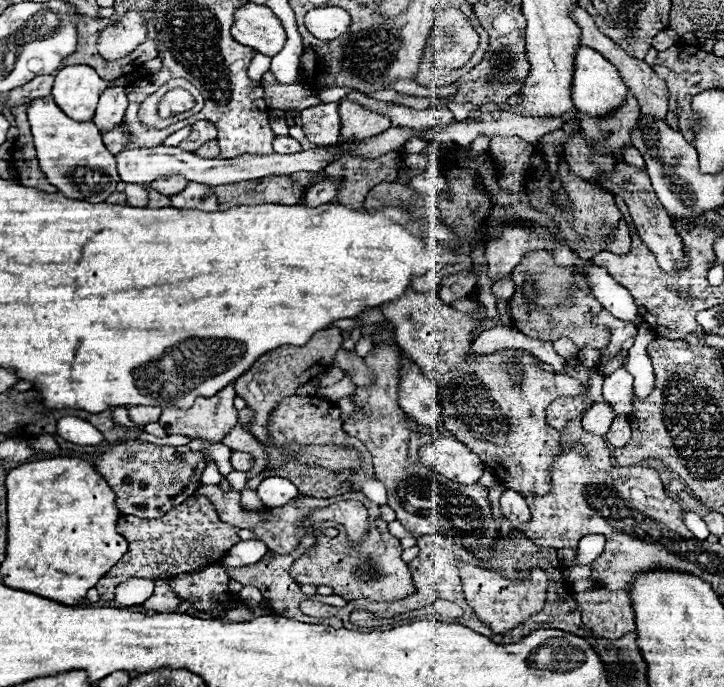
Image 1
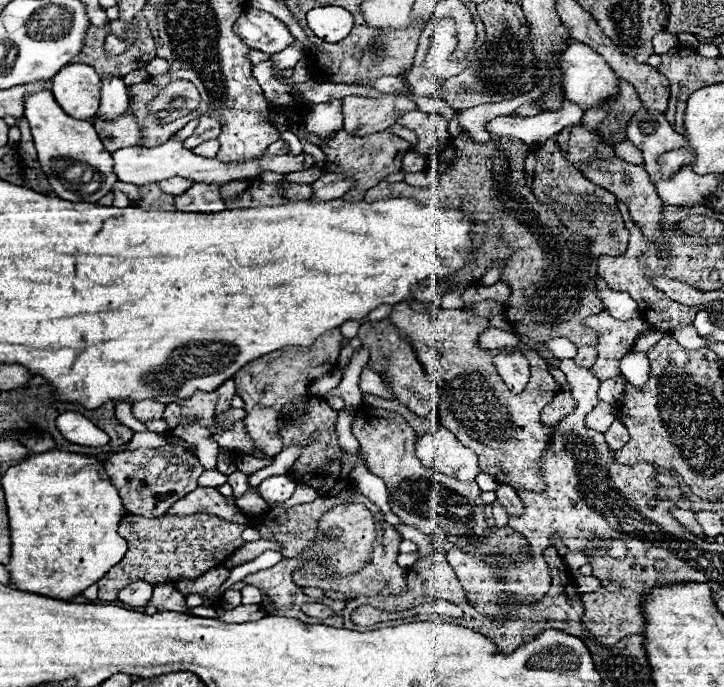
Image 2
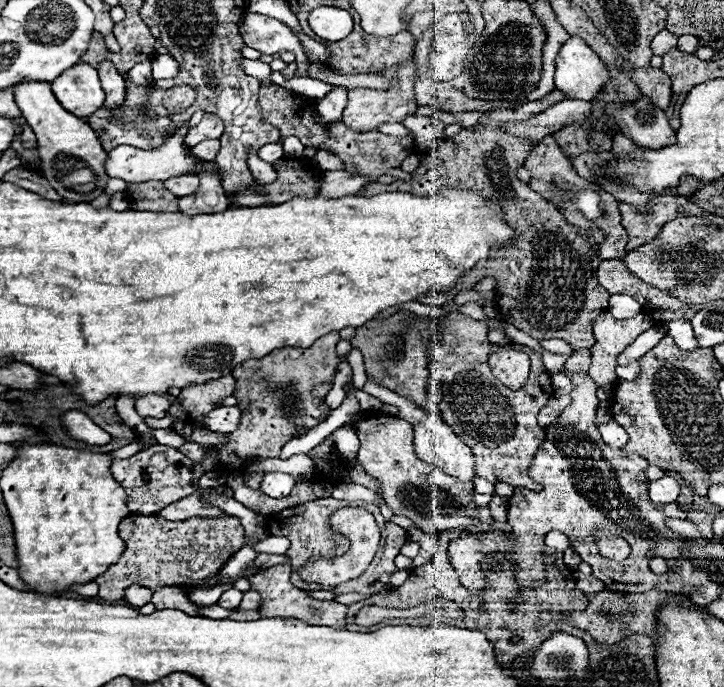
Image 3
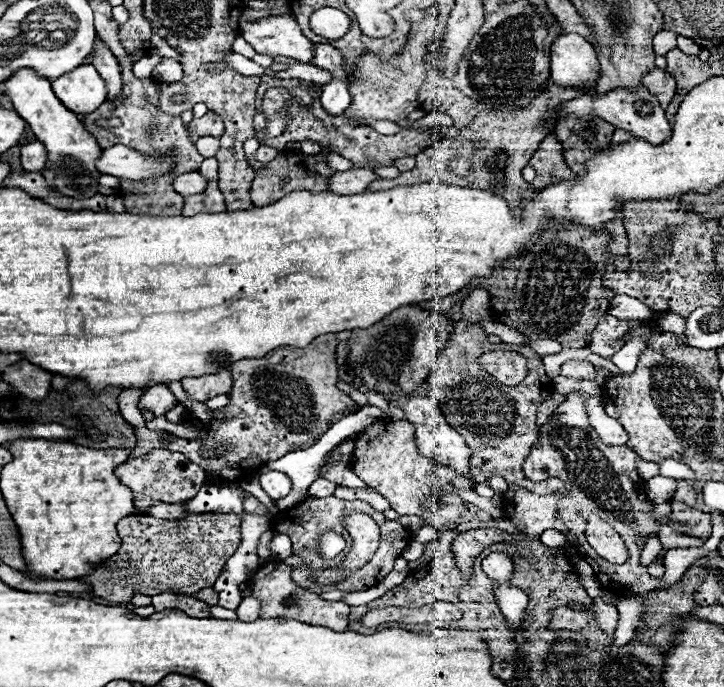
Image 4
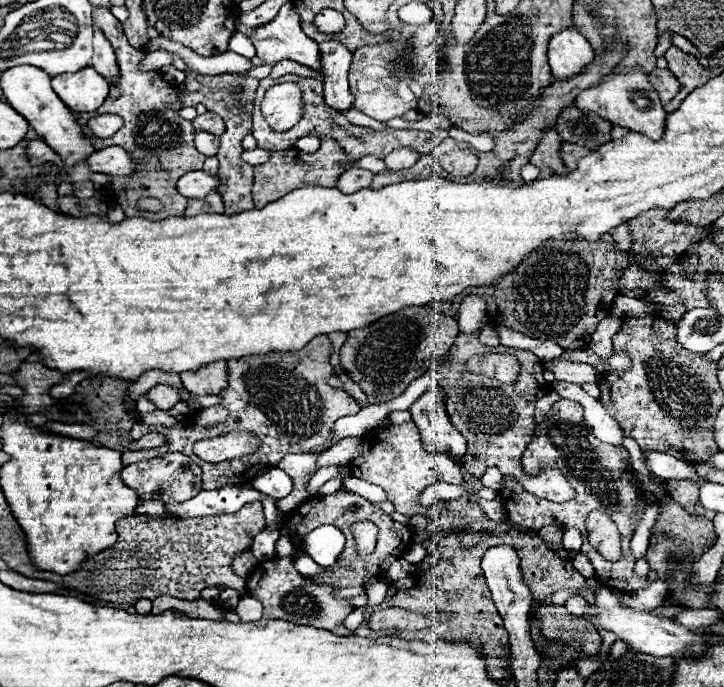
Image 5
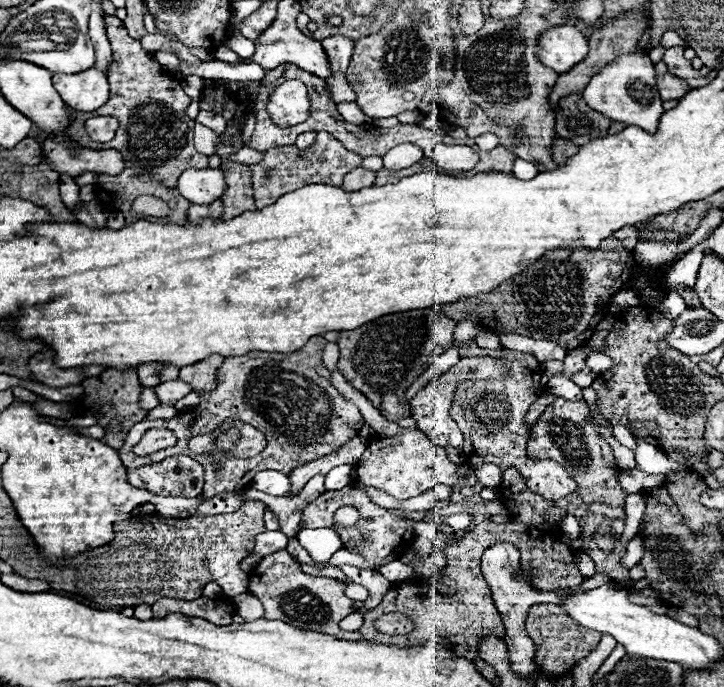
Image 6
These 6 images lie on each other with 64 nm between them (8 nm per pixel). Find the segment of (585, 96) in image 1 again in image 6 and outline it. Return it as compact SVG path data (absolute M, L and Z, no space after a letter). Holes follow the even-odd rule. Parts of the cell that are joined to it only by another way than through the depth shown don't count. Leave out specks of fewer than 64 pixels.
M556 26L542 34L538 44L538 56L542 64L562 74L574 64L580 64L588 54L588 40L574 26Z

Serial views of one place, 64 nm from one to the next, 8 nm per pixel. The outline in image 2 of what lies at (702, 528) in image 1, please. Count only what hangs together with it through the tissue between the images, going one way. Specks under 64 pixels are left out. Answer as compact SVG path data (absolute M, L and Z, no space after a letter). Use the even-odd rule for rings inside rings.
M674 508L674 510L672 510L672 516L674 516L681 524L688 527L699 538L705 538L702 528L695 519L694 512L682 508Z

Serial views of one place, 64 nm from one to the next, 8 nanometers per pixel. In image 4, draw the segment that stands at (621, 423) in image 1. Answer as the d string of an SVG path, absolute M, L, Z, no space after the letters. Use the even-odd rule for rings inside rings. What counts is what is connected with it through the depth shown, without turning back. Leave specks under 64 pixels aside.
M588 398L586 406L588 406L588 412L590 412L590 422L596 428L598 436L602 438L604 444L608 444L608 446L624 446L628 442L626 430L618 424L618 420L610 418L604 412L604 406L602 406L600 398Z

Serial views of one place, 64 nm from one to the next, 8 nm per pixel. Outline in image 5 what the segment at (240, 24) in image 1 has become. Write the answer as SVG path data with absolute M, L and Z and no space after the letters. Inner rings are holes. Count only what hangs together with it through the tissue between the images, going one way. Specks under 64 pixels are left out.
M286 2L280 8L280 12L278 12L278 16L274 20L270 20L270 22L254 28L248 38L256 46L256 56L264 58L268 64L276 64L280 60L294 60L294 62L300 62L302 66L310 66L314 70L320 70L318 44L302 32L300 22L298 22L298 12L292 6L292 2Z

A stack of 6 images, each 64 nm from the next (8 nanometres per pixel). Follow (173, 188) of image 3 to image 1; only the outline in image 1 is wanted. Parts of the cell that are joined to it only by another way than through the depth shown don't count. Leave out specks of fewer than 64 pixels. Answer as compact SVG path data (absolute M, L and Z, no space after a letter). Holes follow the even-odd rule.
M166 176L166 178L158 178L154 182L148 184L148 188L154 188L156 192L164 194L164 196L172 196L172 194L178 194L186 188L188 180L184 180L182 176Z

